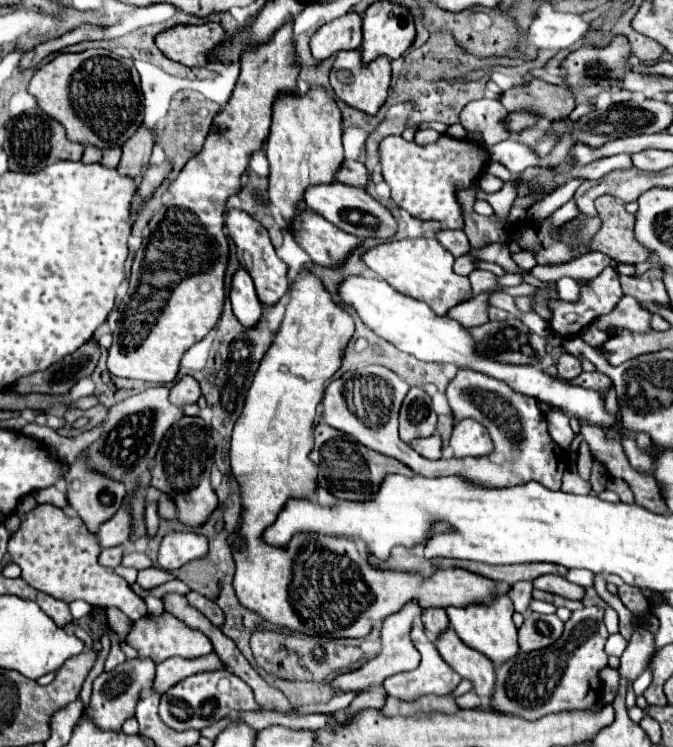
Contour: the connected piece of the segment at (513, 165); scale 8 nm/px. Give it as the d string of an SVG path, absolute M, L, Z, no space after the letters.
M509 138L507 142L501 142L501 144L484 147L489 152L491 160L501 162L513 174L521 174L523 170L531 166L543 166L543 160L539 158L539 154L535 154L535 150L531 150L525 144L519 144L515 138Z

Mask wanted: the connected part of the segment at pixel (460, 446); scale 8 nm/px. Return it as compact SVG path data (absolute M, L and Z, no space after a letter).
M463 418L455 424L451 434L451 448L457 458L463 456L485 456L493 450L489 432L483 424L473 418Z

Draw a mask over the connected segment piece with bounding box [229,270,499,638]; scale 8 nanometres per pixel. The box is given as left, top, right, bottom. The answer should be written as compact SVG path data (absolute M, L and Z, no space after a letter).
M297 272L289 284L289 302L285 318L265 352L259 370L255 372L253 384L245 398L245 408L235 422L229 460L231 474L239 484L241 494L241 524L237 530L237 540L233 542L233 558L237 564L235 572L235 592L239 602L249 610L261 614L267 622L275 626L285 626L309 636L327 636L327 638L363 638L371 632L375 622L385 620L391 614L397 614L407 602L417 602L423 608L447 608L447 606L465 606L471 602L489 602L497 592L497 584L489 578L473 574L463 568L445 568L435 570L429 578L415 572L401 570L375 570L355 548L351 538L341 536L323 536L315 532L301 532L291 538L287 546L269 546L263 542L265 528L275 522L287 500L301 498L311 500L317 490L315 464L309 460L313 448L313 428L315 428L315 408L323 400L325 388L333 374L341 368L349 340L353 338L355 324L351 314L325 290L323 282L313 272Z

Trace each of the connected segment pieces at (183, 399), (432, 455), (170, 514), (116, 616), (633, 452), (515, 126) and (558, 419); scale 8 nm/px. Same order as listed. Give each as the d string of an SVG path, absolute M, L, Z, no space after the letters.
M183 376L175 388L171 388L171 396L169 400L175 404L175 406L185 406L185 404L195 404L201 396L201 390L199 390L199 384L191 378L191 376Z
M433 434L431 438L417 438L415 442L411 442L411 448L419 452L423 458L439 460L441 458L441 436Z
M161 494L159 498L159 516L165 520L173 520L177 516L175 504L171 504L171 498L165 498L165 494Z
M111 607L107 609L107 621L110 628L121 638L126 638L131 631L132 621L125 616L118 608Z
M621 438L621 444L625 446L627 458L635 466L635 470L643 470L643 472L649 472L651 474L651 464L653 462L651 462L649 454L643 454L643 450L639 450L635 446L635 442L631 442L631 438Z
M509 114L509 118L507 118L507 126L511 128L511 134L517 134L517 132L521 132L523 128L527 128L527 126L533 126L533 124L537 124L539 120L537 118L531 118L531 114Z
M551 410L549 414L545 414L545 418L547 418L547 422L549 422L549 434L551 434L551 438L553 438L561 448L569 450L571 440L575 438L575 432L573 432L571 426L569 426L569 416Z

